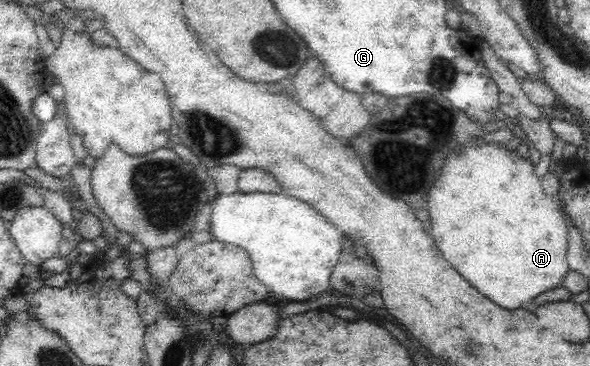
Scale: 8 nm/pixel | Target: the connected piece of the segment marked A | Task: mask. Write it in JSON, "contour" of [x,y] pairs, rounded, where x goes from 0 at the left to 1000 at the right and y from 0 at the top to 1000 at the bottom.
{"contour":[[[807,380],[802,383],[788,396],[788,407],[785,407],[781,418],[761,421],[759,434],[754,437],[746,481],[737,492],[734,511],[725,522],[724,574],[729,598],[724,609],[724,623],[754,710],[785,751],[788,768],[802,773],[802,784],[805,784],[812,801],[819,801],[819,806],[829,811],[832,822],[846,828],[846,839],[853,839],[853,844],[880,844],[880,839],[898,842],[902,822],[912,806],[931,792],[954,784],[954,762],[958,762],[961,743],[966,738],[959,710],[961,620],[947,579],[942,541],[932,544],[927,538],[917,492],[910,486],[905,470],[907,454],[897,434],[883,432],[876,413],[858,413],[849,393],[810,396],[808,391]]]}

